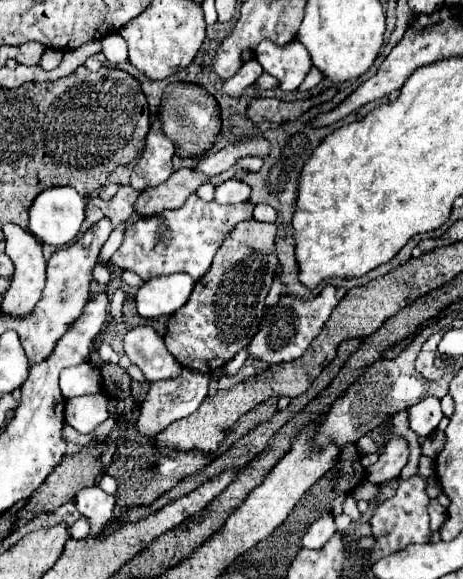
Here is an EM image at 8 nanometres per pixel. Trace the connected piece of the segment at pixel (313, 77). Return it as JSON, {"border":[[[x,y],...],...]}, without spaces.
{"border":[[[312,67],[304,81],[299,86],[301,92],[305,92],[315,87],[324,79],[323,74],[317,70],[317,68]]]}

